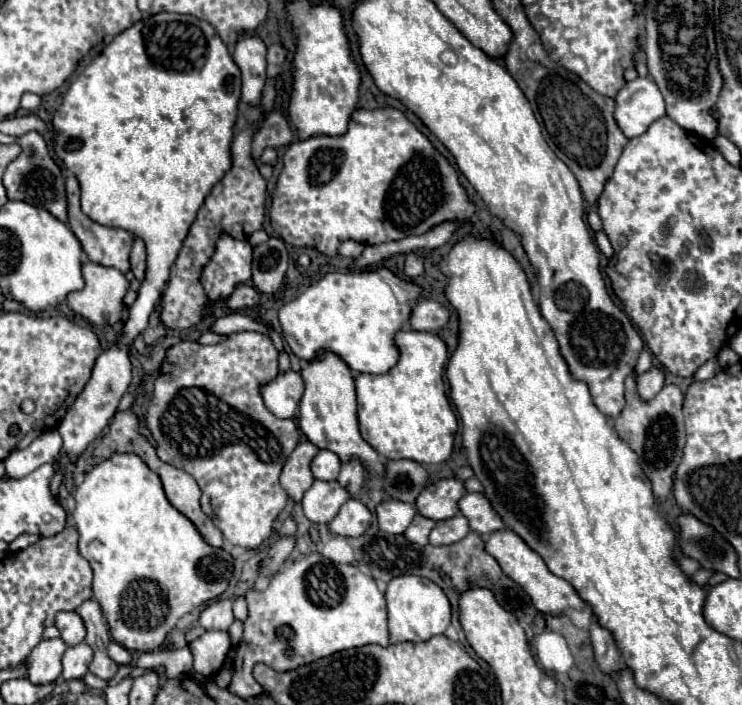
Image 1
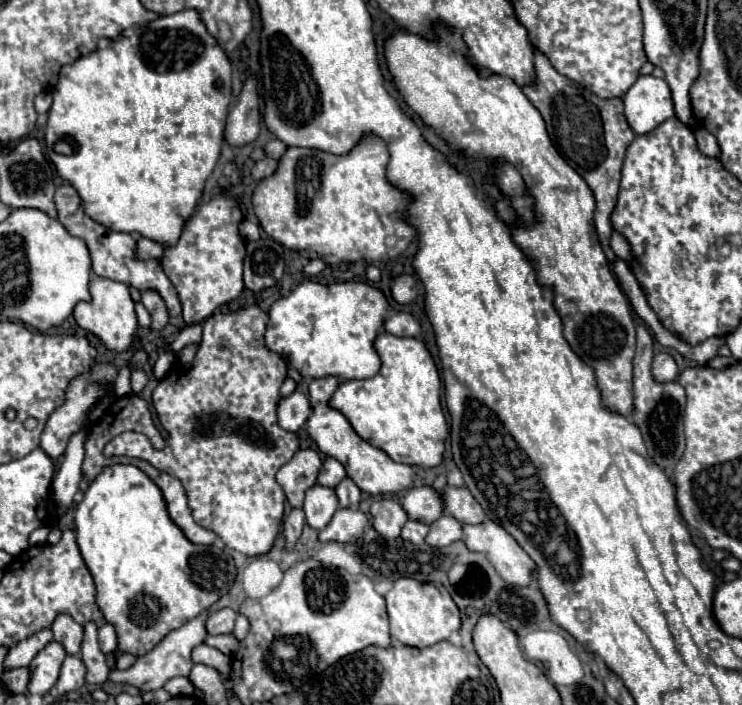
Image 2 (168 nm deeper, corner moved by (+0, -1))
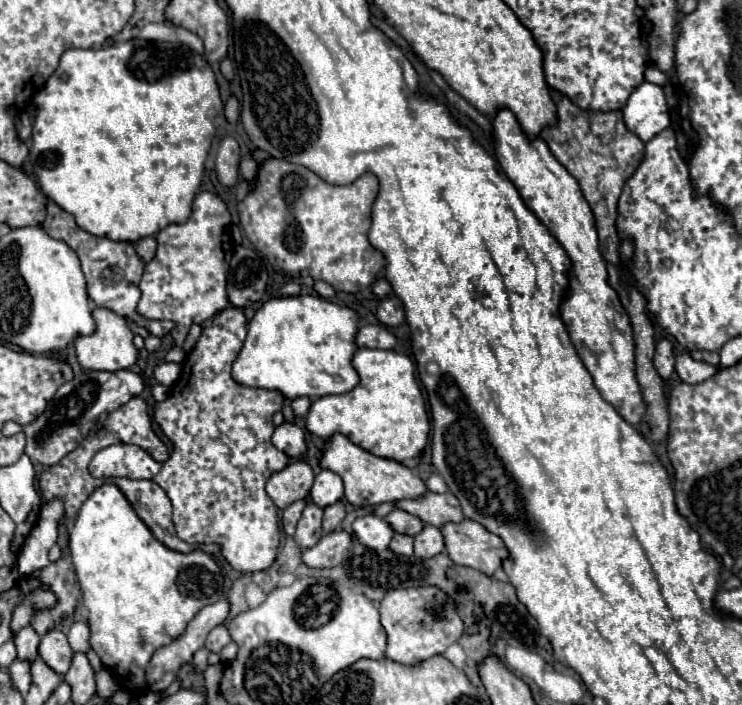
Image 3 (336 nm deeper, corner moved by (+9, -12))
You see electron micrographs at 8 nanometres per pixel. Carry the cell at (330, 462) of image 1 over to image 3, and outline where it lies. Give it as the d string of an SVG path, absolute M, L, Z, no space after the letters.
M322 470L314 480L314 486L310 490L310 500L320 508L326 508L330 504L336 504L338 500L344 500L342 478L332 470Z

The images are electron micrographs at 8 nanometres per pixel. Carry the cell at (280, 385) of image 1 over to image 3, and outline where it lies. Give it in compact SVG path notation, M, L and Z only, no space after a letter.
M284 422L282 426L278 426L278 428L274 430L272 444L274 444L278 450L282 450L282 452L286 452L288 456L292 456L292 458L302 456L302 454L308 450L302 428L298 428L296 424L288 424L288 422Z

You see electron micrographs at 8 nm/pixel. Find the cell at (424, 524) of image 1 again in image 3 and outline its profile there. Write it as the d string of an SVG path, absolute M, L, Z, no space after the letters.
M394 534L392 542L390 542L390 550L402 556L410 556L412 554L412 544L414 538L412 536L404 536L404 534Z

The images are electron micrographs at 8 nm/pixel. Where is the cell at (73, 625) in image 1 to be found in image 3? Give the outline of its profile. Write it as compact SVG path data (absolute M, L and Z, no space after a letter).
M50 630L42 636L38 646L38 656L60 676L64 676L72 662L72 648L68 644L68 638L60 630Z

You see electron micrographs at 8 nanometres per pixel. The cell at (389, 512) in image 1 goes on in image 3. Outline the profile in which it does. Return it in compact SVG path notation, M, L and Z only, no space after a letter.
M374 514L356 518L352 528L354 528L356 540L370 550L386 550L394 536L394 530L390 528L390 524L384 518L378 518Z

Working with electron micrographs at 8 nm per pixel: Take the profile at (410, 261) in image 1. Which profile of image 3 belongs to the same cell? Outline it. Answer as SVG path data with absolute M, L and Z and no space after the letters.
M388 296L386 300L380 302L378 306L378 312L376 312L376 318L380 320L380 324L384 326L400 326L404 322L404 308L402 308L402 302L396 298L396 296Z

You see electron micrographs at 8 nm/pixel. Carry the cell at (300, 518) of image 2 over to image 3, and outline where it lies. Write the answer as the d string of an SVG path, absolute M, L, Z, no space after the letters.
M308 498L296 500L296 502L292 502L292 504L284 510L284 514L282 514L282 526L284 526L284 532L286 532L288 536L294 534L296 522L298 522L298 518L300 518L300 514L302 514L302 510L304 510L306 504L308 504Z

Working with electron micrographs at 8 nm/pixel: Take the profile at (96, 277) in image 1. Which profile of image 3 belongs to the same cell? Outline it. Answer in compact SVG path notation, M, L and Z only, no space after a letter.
M96 308L92 312L94 320L96 320L96 332L92 336L78 336L76 338L76 354L78 354L78 362L84 370L106 370L106 372L116 372L116 370L124 370L130 368L132 364L136 364L138 360L138 350L132 344L132 330L128 328L126 320L122 320L122 316L106 310L106 308Z

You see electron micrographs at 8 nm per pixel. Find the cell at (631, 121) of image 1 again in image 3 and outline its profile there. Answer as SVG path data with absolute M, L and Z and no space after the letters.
M642 82L630 94L622 114L628 130L632 130L644 142L652 140L670 126L664 88L650 82Z

